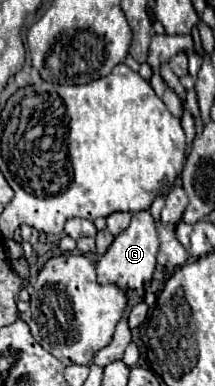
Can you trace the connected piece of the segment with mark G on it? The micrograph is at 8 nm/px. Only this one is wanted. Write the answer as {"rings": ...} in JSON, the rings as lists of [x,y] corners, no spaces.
{"rings":[[[149,211],[133,213],[131,225],[119,237],[115,237],[107,253],[97,261],[97,283],[117,285],[123,291],[147,287],[155,273],[157,251],[159,251],[159,239],[157,239],[153,217],[149,215]]]}

